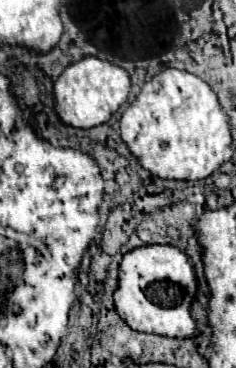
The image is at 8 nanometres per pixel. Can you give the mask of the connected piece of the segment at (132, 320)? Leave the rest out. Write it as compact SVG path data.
M144 245L128 251L118 267L114 307L126 325L136 331L166 337L194 337L196 323L190 317L190 301L196 293L194 269L188 257L172 245Z

